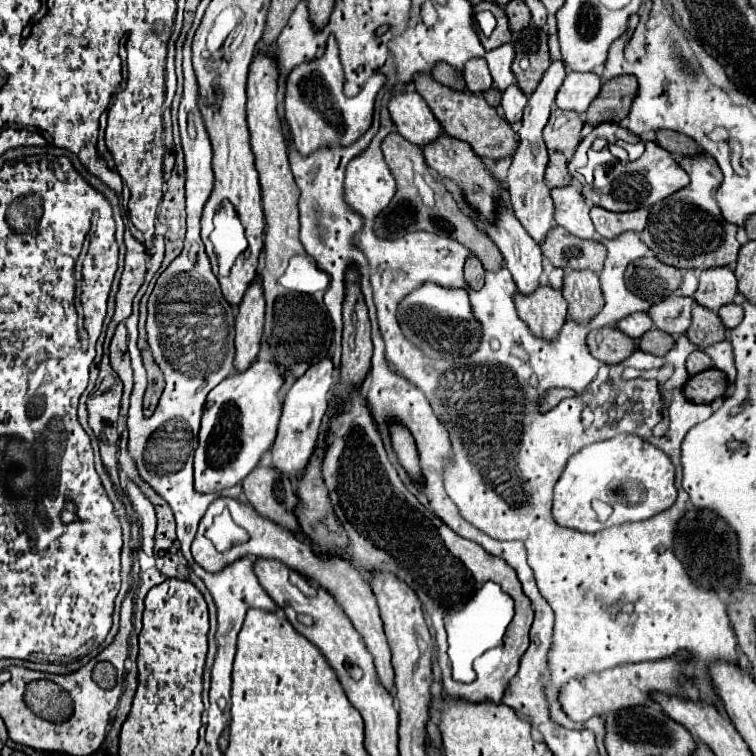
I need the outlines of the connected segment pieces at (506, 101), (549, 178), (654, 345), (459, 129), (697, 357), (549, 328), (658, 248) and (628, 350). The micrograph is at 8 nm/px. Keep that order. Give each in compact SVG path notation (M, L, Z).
M512 84L512 86L502 94L502 110L504 110L506 120L508 120L510 124L520 122L524 106L526 106L526 96L524 96L524 92L522 92L516 84Z
M552 152L550 162L546 166L546 184L548 184L548 188L568 186L570 180L572 180L572 176L568 172L568 160L564 158L562 152Z
M648 330L648 334L644 334L638 342L638 348L642 352L648 352L648 354L654 354L654 356L664 356L672 350L674 346L674 338L670 334L664 334L662 330Z
M430 74L416 76L414 86L416 86L416 92L420 92L420 96L428 102L430 110L434 112L434 116L442 124L442 128L446 128L448 136L468 142L474 148L474 152L482 158L492 158L492 160L512 158L512 154L516 152L516 146L518 146L516 132L510 128L508 122L504 122L504 118L498 114L498 110L494 110L482 96L474 96L470 92L458 94L454 90L448 90L446 86L436 84Z
M694 350L694 352L688 356L688 360L686 360L686 370L688 370L690 376L694 376L694 374L698 374L698 372L704 372L704 370L708 370L708 368L712 368L712 360L710 360L710 356L704 354L702 350Z
M540 286L536 294L514 296L518 316L530 332L538 338L544 338L548 342L554 342L558 338L560 328L566 322L566 300L560 290L552 290L550 286Z
M706 152L686 156L682 158L682 164L690 176L690 184L684 190L678 190L652 206L648 226L640 232L640 238L664 264L676 266L680 270L728 266L736 260L740 244L736 240L738 226L724 220L714 200L714 190L722 182L720 168L716 166L716 160Z
M598 328L588 334L588 348L604 364L620 364L636 350L636 344L618 328Z

